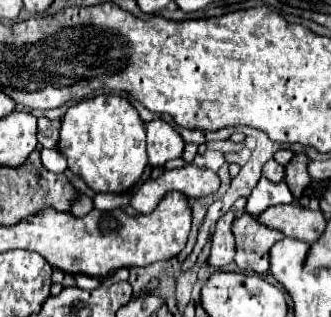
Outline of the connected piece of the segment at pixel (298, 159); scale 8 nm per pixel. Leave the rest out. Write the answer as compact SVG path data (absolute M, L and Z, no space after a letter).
M294 154L292 162L286 166L286 184L296 200L302 196L304 188L310 184L310 174L306 170L308 162L310 158L306 154Z

